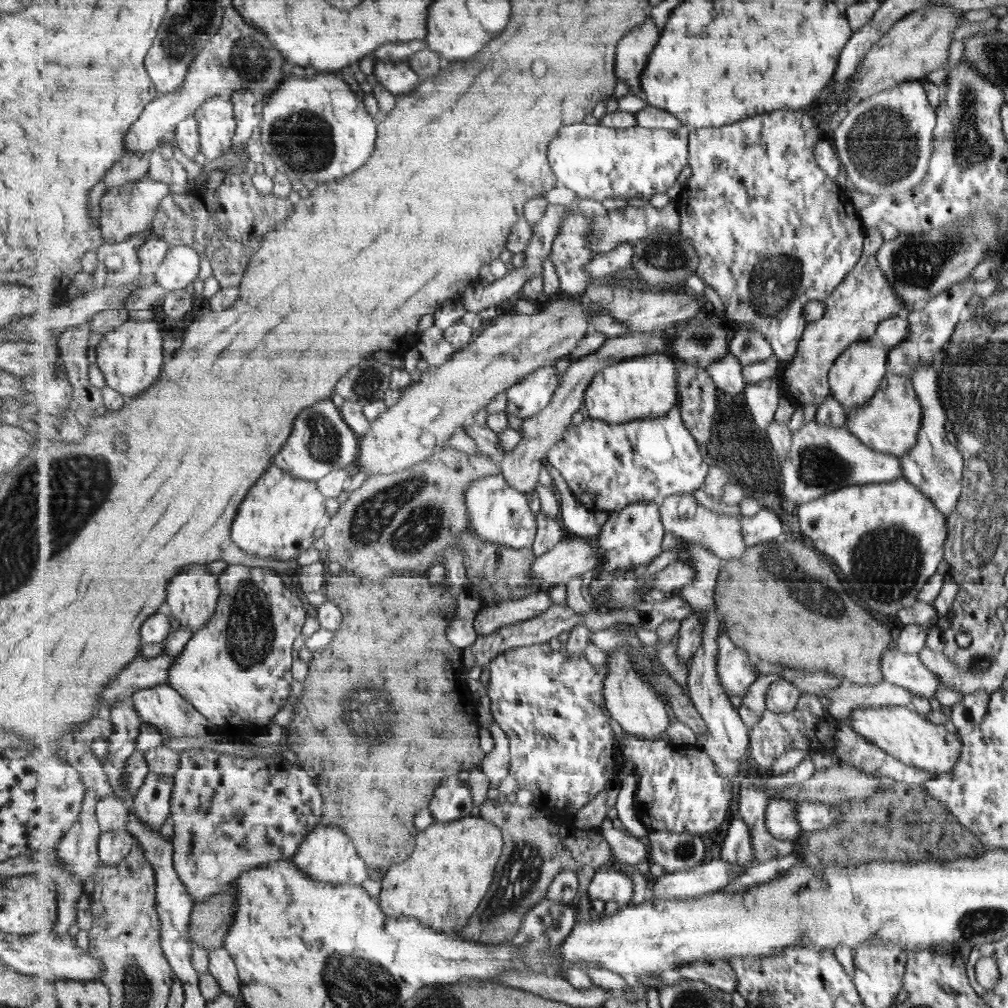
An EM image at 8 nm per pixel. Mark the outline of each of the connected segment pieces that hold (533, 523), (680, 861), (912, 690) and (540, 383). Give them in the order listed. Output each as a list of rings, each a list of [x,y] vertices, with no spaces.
[[[498,476],[484,477],[469,484],[467,488],[467,507],[469,507],[469,527],[483,541],[491,541],[514,549],[526,549],[534,545],[538,534],[538,519],[533,516],[529,502],[531,498],[513,486],[504,478]]]
[[[670,831],[648,833],[649,861],[662,867],[665,874],[696,868],[708,860],[707,846],[699,835]]]
[[[891,646],[883,651],[883,681],[893,684],[897,690],[907,690],[911,695],[931,698],[938,686],[949,686],[937,674],[933,674],[918,655],[902,653]]]
[[[543,366],[506,391],[507,412],[521,419],[542,412],[555,397],[561,383],[557,366]]]

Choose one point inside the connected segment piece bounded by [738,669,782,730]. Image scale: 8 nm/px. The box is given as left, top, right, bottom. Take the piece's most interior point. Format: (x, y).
(753, 706)

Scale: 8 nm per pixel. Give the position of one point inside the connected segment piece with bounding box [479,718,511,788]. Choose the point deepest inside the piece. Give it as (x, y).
(496, 764)

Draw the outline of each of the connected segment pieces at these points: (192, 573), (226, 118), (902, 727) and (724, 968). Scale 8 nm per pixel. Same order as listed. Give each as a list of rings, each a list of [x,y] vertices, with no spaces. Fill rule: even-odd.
[[[191,564],[181,574],[177,574],[171,580],[168,591],[168,605],[171,608],[171,616],[179,620],[182,625],[189,625],[193,632],[199,631],[201,627],[209,623],[219,607],[221,599],[221,588],[219,575],[211,574],[206,564]]]
[[[215,96],[195,113],[199,121],[201,151],[207,161],[218,160],[223,152],[233,146],[237,135],[238,118],[232,99]]]
[[[889,704],[877,707],[867,705],[851,711],[855,730],[871,744],[883,748],[885,754],[899,759],[907,766],[929,771],[934,775],[946,773],[954,768],[962,752],[962,743],[953,732],[947,732],[945,724],[933,724],[918,715],[910,705]]]
[[[697,960],[691,963],[683,963],[676,975],[685,979],[700,980],[708,985],[719,988],[729,994],[737,991],[739,978],[728,961],[724,960]]]

